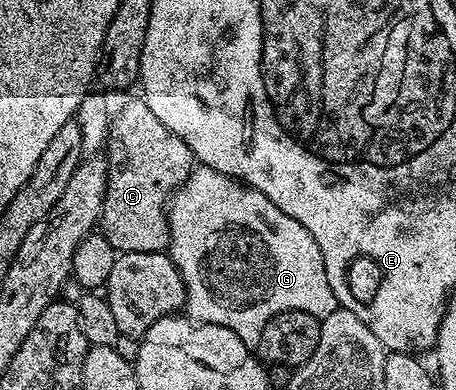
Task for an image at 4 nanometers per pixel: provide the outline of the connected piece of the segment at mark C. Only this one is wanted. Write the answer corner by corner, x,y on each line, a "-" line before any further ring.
127,102
114,111
105,147
107,187
103,211
98,225
119,254
129,252
164,253
170,247
171,233
167,223
167,207
171,195
191,174
196,160
189,144
181,140
153,112
146,102

